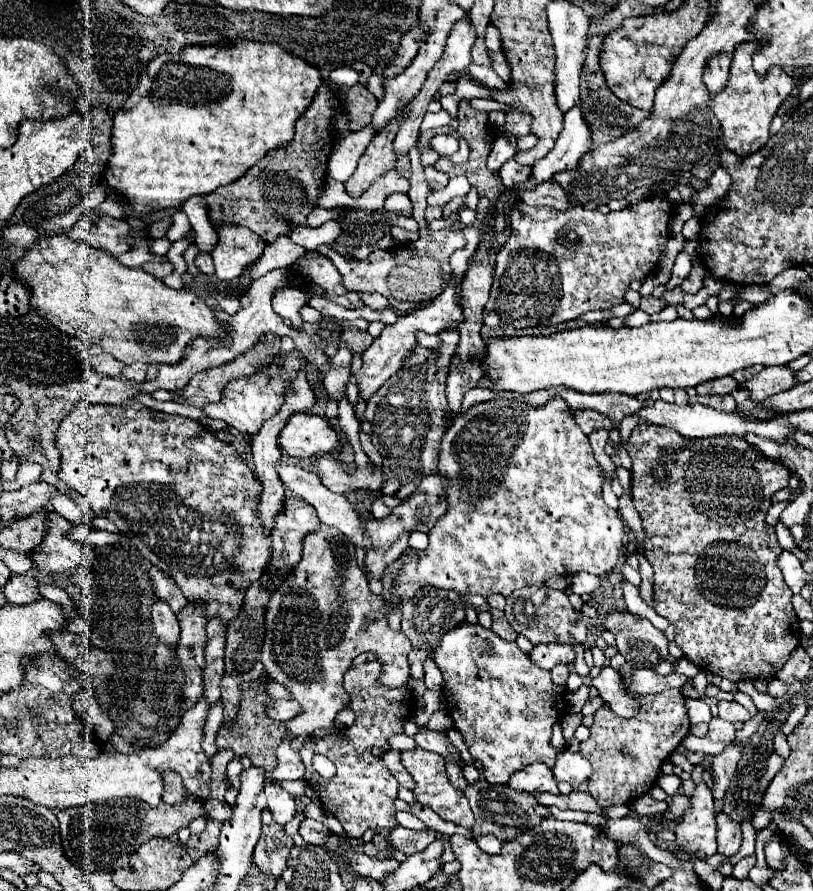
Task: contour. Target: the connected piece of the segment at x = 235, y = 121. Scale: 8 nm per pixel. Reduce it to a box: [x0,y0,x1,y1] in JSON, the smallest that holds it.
[101,40,323,214]

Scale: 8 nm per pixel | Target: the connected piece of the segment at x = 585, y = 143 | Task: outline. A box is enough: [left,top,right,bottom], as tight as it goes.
[521,106,591,190]

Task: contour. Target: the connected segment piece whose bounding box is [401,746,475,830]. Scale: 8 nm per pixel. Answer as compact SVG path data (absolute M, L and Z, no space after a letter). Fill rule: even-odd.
M415 748L411 752L401 752L401 762L403 766L407 768L407 772L413 776L413 780L417 782L415 786L415 796L417 796L417 802L421 806L429 806L431 810L435 810L443 820L449 820L449 822L455 822L463 828L473 828L475 824L475 816L469 808L469 800L463 796L463 792L455 790L447 778L447 772L445 772L445 760L441 756L437 756L435 752L427 752L423 748Z

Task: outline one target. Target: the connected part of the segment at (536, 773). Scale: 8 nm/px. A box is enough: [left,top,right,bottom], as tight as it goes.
[507,762,559,794]

